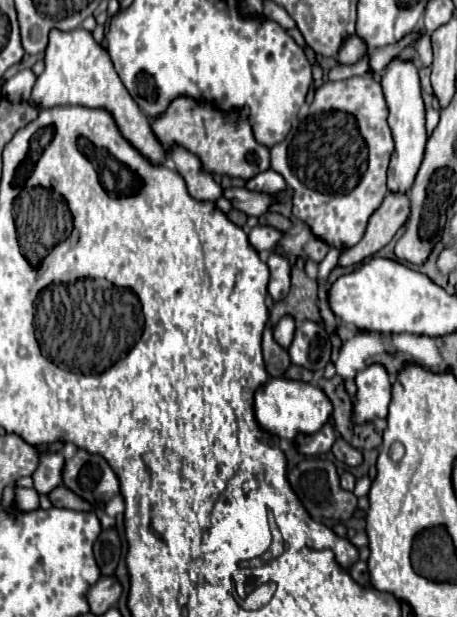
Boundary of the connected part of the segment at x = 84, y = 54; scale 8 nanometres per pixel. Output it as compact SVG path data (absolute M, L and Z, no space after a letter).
M79 27L73 31L61 31L51 29L49 43L45 49L45 71L37 77L37 83L31 93L31 103L37 109L49 109L57 105L83 105L83 107L103 107L107 109L121 135L139 149L151 163L163 163L165 161L165 149L155 139L147 115L135 105L133 97L127 93L123 81L115 73L115 67L111 65L109 53L101 43L93 39L93 35Z

